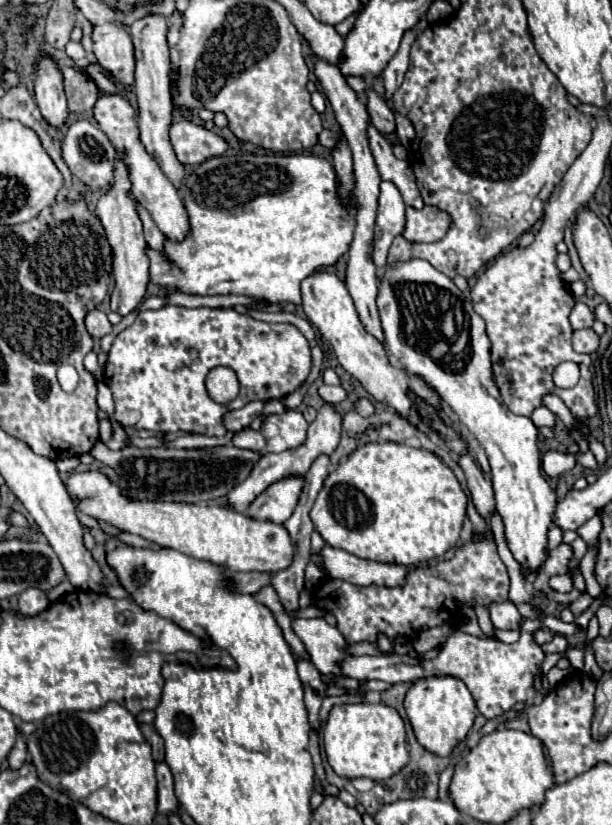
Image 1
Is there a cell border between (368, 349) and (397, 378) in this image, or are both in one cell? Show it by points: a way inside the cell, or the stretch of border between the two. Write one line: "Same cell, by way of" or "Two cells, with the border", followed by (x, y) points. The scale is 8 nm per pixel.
Same cell, by way of (375, 363)

